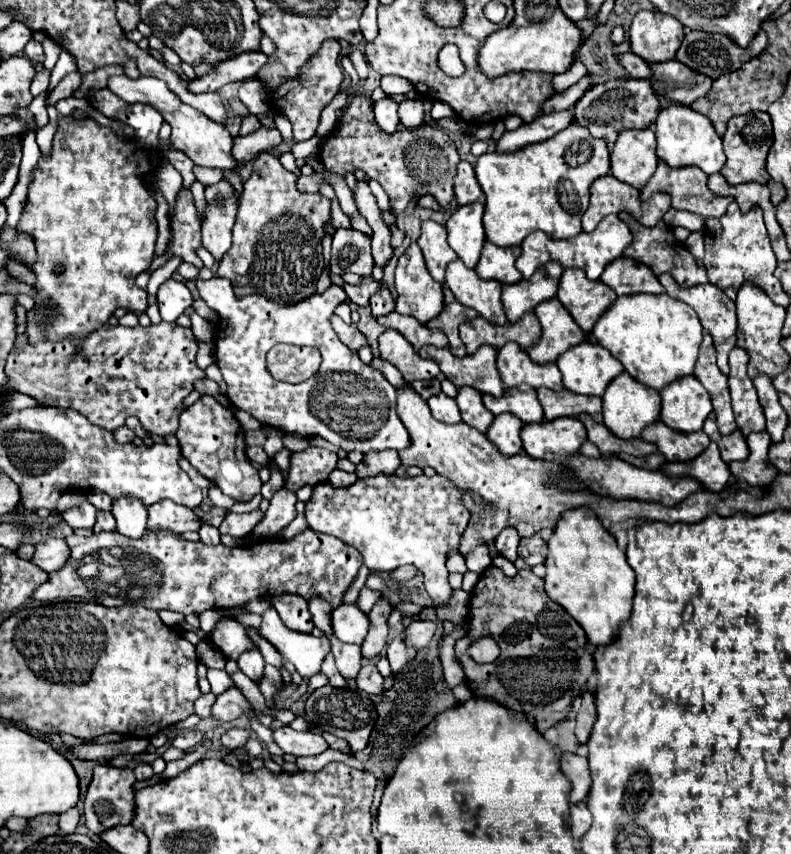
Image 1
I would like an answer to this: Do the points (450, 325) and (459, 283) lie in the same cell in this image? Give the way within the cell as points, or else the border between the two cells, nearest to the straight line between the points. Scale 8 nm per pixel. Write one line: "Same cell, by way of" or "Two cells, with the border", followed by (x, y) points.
Two cells, with the border (444, 287), (449, 287), (450, 291), (453, 291), (455, 298), (458, 300), (458, 303), (461, 303), (463, 304), (463, 306), (466, 306), (468, 308)

